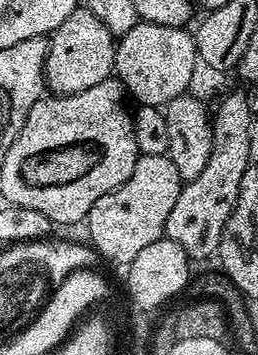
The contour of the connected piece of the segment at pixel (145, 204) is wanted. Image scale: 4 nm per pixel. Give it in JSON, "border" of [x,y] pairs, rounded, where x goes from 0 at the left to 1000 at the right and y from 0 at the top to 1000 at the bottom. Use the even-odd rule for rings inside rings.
{"border":[[[535,434],[508,499],[492,499],[492,510],[477,510],[477,521],[430,544],[399,544],[399,555],[353,577],[337,620],[341,682],[364,710],[422,741],[457,741],[469,758],[496,755],[550,701],[570,701],[570,690],[601,690],[601,679],[632,670],[647,608],[678,580],[678,566],[694,566],[705,524],[694,476],[678,476],[651,437]]]}

